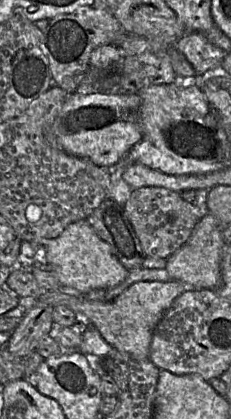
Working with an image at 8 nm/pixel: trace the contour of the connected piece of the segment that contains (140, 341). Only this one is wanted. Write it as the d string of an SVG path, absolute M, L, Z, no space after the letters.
M139 281L128 287L112 301L94 301L84 295L73 295L61 291L42 290L35 298L37 306L66 306L74 313L83 314L93 324L101 336L118 351L133 359L149 358L153 332L173 301L187 286L179 281Z

